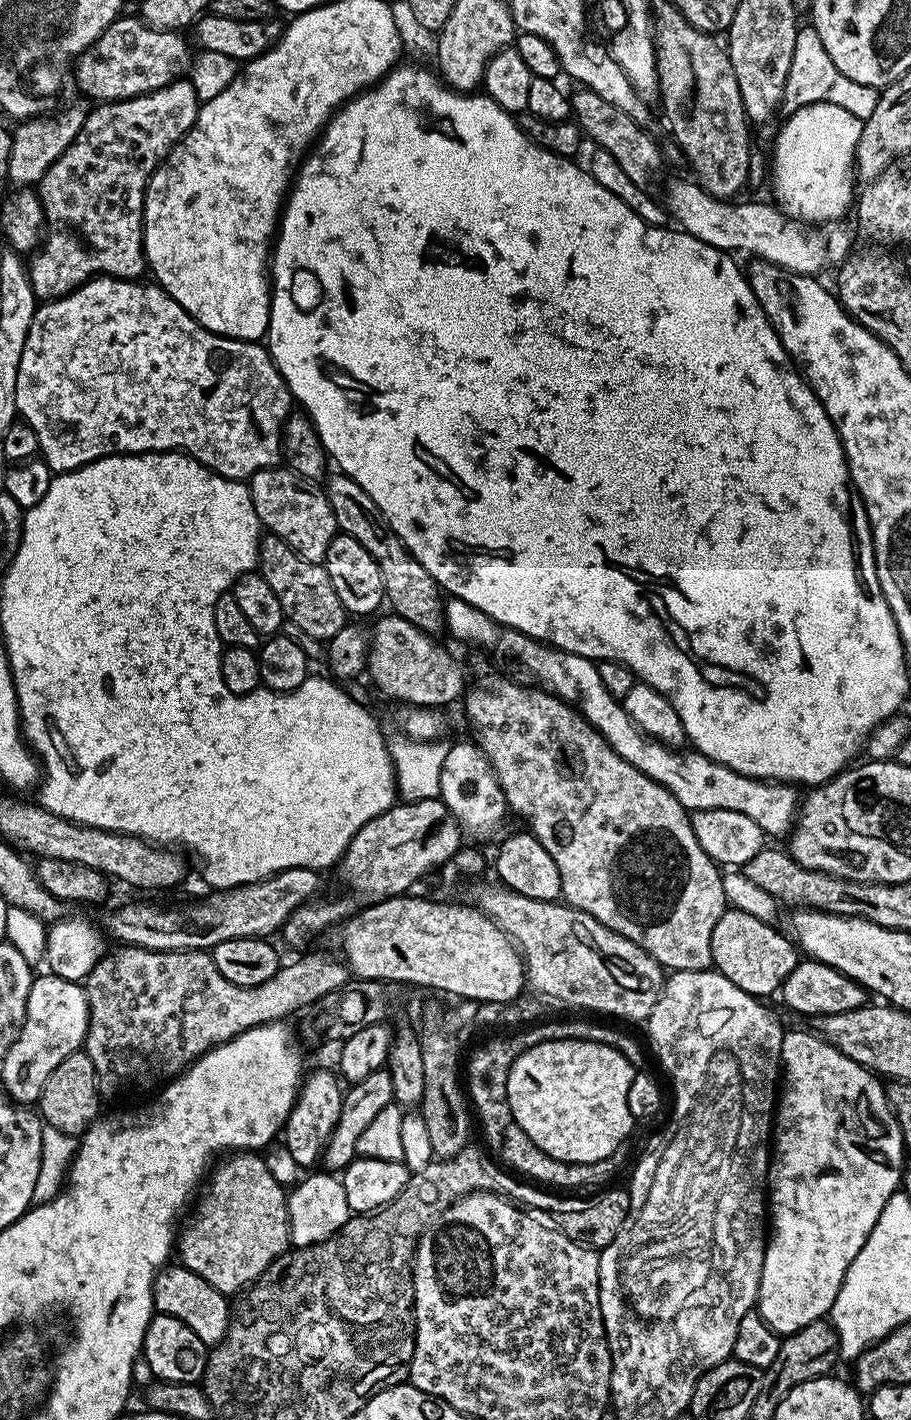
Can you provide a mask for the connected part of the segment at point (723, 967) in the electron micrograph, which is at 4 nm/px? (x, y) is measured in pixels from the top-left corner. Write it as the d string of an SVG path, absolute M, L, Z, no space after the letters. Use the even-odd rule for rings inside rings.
M729 907L722 918L718 918L718 926L714 926L714 934L710 938L715 971L730 978L730 982L734 982L738 990L746 990L746 994L757 998L775 997L798 959L797 945L778 929L754 918L754 914Z

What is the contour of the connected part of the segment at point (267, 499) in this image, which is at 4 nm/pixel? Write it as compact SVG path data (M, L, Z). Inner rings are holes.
M287 466L258 470L248 477L246 483L261 525L271 535L282 538L282 542L293 548L301 560L321 563L330 542L338 534L327 491Z

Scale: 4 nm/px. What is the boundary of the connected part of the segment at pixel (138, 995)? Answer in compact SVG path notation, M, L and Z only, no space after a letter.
M116 946L113 952L112 949L105 951L104 957L87 969L86 976L88 980L83 981L83 986L88 999L88 1036L82 1048L90 1062L94 1062L100 1091L105 1097L127 1088L144 1088L159 1080L171 1081L216 1045L233 1040L251 1028L283 1021L288 1018L284 1016L306 1004L323 1001L326 994L338 990L350 979L343 959L312 952L293 964L285 963L262 986L243 988L218 974L211 951L191 948L185 952L155 952L131 946Z

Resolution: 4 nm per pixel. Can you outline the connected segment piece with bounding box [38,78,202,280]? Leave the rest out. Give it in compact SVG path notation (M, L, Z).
M181 78L172 81L171 84L162 86L153 92L147 92L138 97L131 97L129 100L116 100L112 103L97 103L93 112L89 111L84 117L84 125L78 134L78 138L74 138L74 142L70 142L70 146L62 154L62 158L58 158L58 162L54 162L54 166L50 166L50 170L46 170L46 174L40 179L38 185L38 195L40 204L44 208L44 222L46 226L54 226L54 222L50 222L50 214L52 218L64 218L64 220L72 220L70 224L70 232L78 244L78 248L82 252L86 252L92 262L96 264L94 268L98 268L98 276L116 276L119 280L134 280L143 277L146 272L146 261L144 258L144 195L148 189L148 183L152 175L156 173L156 168L168 156L168 152L173 148L180 139L188 133L188 131L196 125L196 115L200 112L202 101L196 96L195 86L192 85L191 79Z

